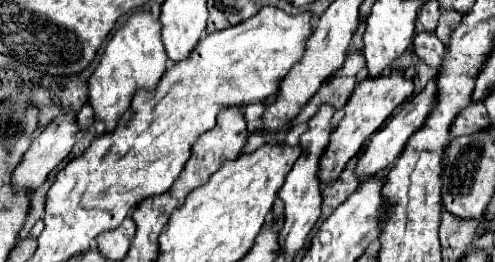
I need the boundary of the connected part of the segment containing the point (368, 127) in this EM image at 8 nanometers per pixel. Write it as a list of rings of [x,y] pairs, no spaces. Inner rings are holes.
[[[393,70],[385,76],[379,76],[375,80],[363,80],[351,94],[349,102],[345,104],[345,114],[339,122],[339,126],[331,132],[331,142],[329,146],[325,148],[321,160],[319,160],[319,182],[321,184],[333,184],[341,172],[345,170],[347,162],[359,152],[359,148],[363,146],[363,142],[375,134],[383,122],[391,116],[391,112],[405,100],[409,100],[409,96],[413,94],[413,82],[411,80],[405,80],[403,78],[403,72],[401,70]]]

